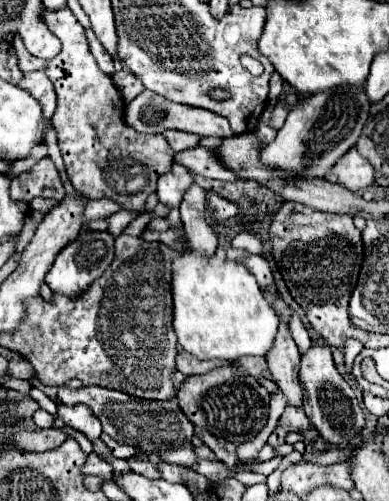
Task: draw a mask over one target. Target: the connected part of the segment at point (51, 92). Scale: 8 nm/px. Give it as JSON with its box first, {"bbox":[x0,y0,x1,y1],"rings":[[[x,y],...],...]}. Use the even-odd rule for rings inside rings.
{"bbox":[21,71,55,121],"rings":[[[33,71],[33,73],[25,73],[21,83],[21,89],[25,89],[27,93],[31,93],[43,107],[43,119],[51,121],[53,113],[55,113],[55,89],[51,87],[51,81],[47,79],[47,75],[43,71]]]}

